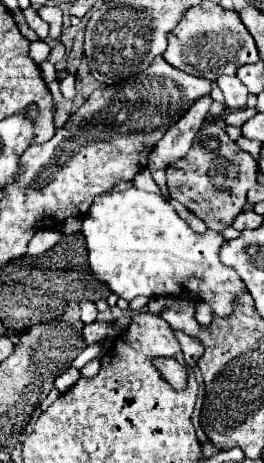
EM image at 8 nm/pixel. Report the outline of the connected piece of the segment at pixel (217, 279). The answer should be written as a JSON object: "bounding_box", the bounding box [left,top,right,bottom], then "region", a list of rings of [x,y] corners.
{"bounding_box":[82,188,246,318],"region":[[[130,188],[130,190],[126,190],[126,192],[106,192],[106,194],[102,194],[102,196],[98,196],[96,200],[94,200],[94,204],[90,206],[90,210],[88,210],[88,214],[84,216],[84,224],[82,224],[82,234],[84,234],[84,240],[86,240],[86,250],[88,250],[88,266],[90,266],[90,272],[94,274],[94,278],[98,280],[98,282],[102,282],[112,294],[116,294],[118,298],[124,298],[124,300],[132,300],[134,296],[148,296],[148,298],[152,298],[152,296],[183,296],[184,293],[188,294],[198,294],[198,296],[194,296],[198,302],[208,302],[210,304],[210,308],[212,308],[212,316],[214,318],[228,318],[230,314],[232,314],[232,310],[234,310],[234,302],[246,292],[246,284],[242,282],[242,278],[232,270],[232,268],[228,268],[228,266],[224,266],[222,262],[220,262],[220,248],[228,242],[220,232],[214,232],[214,230],[206,230],[204,234],[196,234],[196,232],[192,232],[192,228],[174,212],[174,208],[168,204],[168,200],[164,200],[162,196],[158,196],[158,194],[148,194],[148,192],[144,192],[144,190],[136,190],[136,188]]]}

